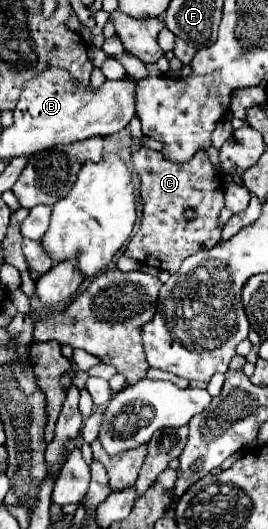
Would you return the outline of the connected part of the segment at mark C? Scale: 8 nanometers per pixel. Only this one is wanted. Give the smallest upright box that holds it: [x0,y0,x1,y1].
[123,147,225,275]

